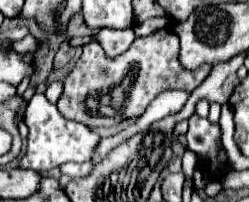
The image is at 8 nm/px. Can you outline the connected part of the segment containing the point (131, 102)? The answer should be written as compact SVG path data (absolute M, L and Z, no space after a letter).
M170 27L148 37L136 37L130 49L116 59L108 59L98 41L88 41L82 49L82 57L64 81L64 93L58 99L58 109L66 115L66 119L78 121L86 127L106 127L106 117L116 123L120 119L138 119L158 93L166 89L184 89L190 93L212 71L212 65L208 63L200 65L196 71L188 71L180 65L178 37Z

